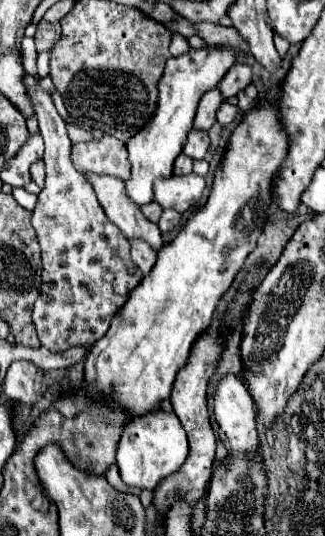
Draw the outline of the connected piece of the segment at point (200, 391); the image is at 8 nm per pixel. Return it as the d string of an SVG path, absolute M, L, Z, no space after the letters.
M203 335L195 341L195 347L191 349L191 359L187 361L187 367L183 367L183 371L179 371L175 385L173 385L173 393L171 393L171 405L175 415L179 417L187 439L189 439L189 455L183 463L183 469L179 469L179 473L169 475L167 479L163 479L163 483L159 483L159 487L155 487L153 491L153 505L155 509L161 513L161 517L167 517L167 511L173 507L175 501L185 501L191 509L195 509L197 501L205 495L207 487L209 487L209 479L211 479L211 467L213 467L213 459L215 459L215 433L211 429L211 421L209 421L209 409L207 409L207 385L209 379L217 367L217 359L221 353L221 339L215 335Z

